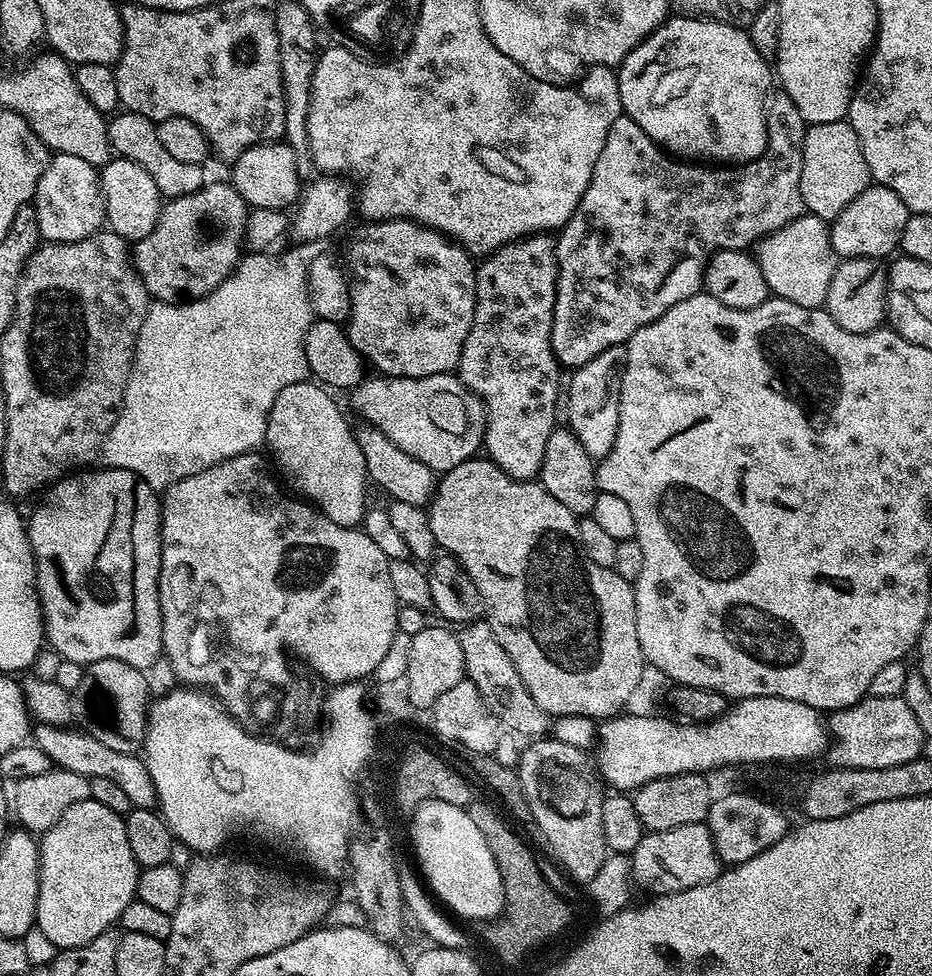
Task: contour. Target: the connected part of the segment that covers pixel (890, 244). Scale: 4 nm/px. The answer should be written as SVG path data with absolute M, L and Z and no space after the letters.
M873 183L854 202L842 210L835 220L831 221L832 249L837 257L853 260L854 258L870 258L878 260L888 258L899 249L902 238L902 226L906 226L906 218L909 216L906 202L894 194L894 190L884 188L878 183Z

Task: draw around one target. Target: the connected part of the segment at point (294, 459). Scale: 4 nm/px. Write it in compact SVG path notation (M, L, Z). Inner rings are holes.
M308 380L286 386L286 390L274 398L264 444L305 501L319 508L330 522L338 522L338 526L360 528L369 503L366 458L353 425L348 425L331 395L335 396L327 387Z

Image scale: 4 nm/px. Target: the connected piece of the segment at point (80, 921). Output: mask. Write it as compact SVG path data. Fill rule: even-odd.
M90 799L70 806L70 810L66 810L66 814L62 814L62 818L54 822L51 830L43 833L38 847L40 893L35 927L40 928L59 950L86 946L86 942L98 938L98 934L109 931L119 921L122 910L126 910L128 903L137 899L138 865L134 854L130 854L124 817L114 814L114 810L106 810L102 802Z

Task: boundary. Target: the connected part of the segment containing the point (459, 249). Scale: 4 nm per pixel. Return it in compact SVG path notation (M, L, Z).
M374 220L361 223L361 228L348 240L348 249L344 252L343 263L346 265L348 289L350 290L350 314L346 321L346 331L350 342L360 357L369 365L372 364L382 376L405 376L406 378L422 378L443 372L452 374L460 367L462 346L466 346L466 334L470 334L470 326L474 322L474 306L476 305L476 264L473 257L465 250L464 245L457 244L451 236L428 228L413 220Z

